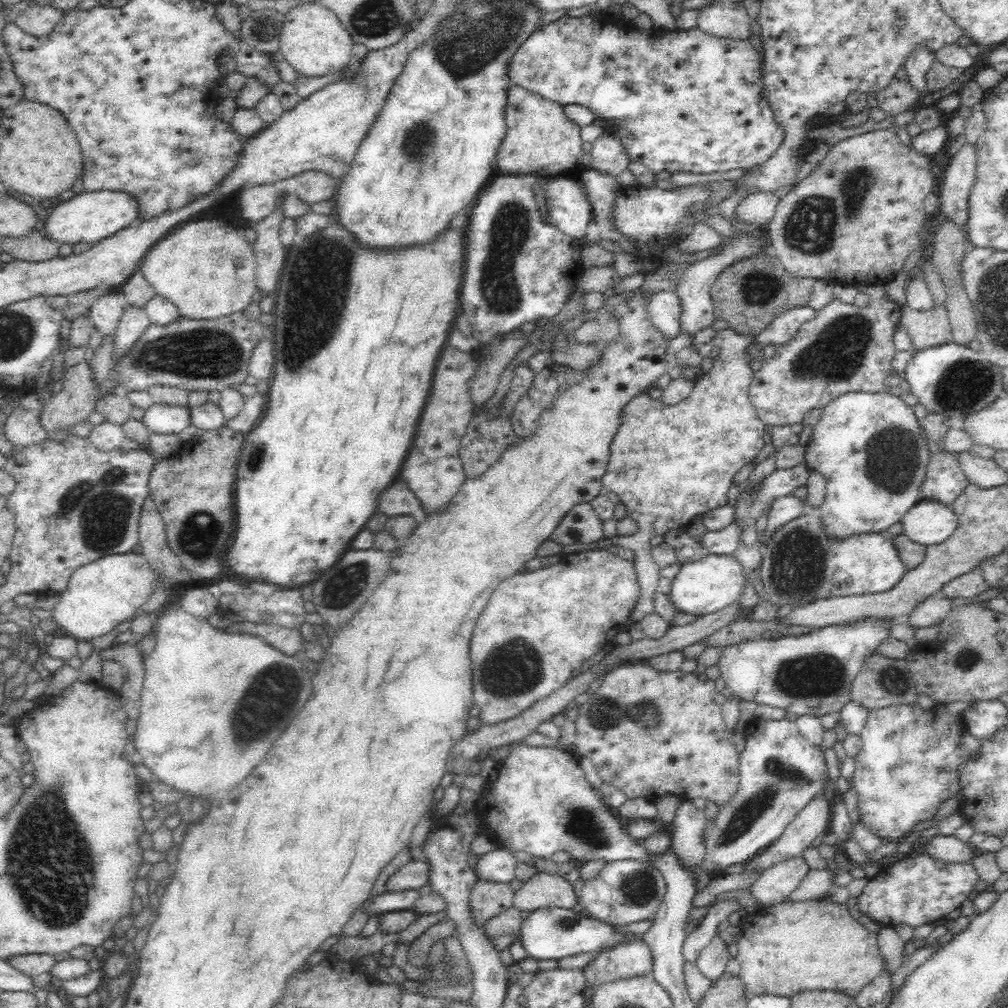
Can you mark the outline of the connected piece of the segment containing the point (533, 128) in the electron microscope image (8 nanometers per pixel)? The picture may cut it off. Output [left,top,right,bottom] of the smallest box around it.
[494,85,583,175]

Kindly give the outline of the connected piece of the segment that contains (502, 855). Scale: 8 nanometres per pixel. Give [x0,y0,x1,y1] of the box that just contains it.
[475,847,516,883]

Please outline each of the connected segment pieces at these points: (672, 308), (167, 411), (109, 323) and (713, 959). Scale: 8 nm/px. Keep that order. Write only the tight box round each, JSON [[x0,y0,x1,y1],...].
[[648,291,681,339],[142,404,191,434],[89,293,126,336],[696,933,730,982]]

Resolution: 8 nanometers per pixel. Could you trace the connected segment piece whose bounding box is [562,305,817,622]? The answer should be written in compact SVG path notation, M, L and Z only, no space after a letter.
M808 306L795 307L776 316L762 332L757 334L740 334L730 327L714 331L711 340L713 346L720 347L719 358L714 361L713 367L695 378L695 385L688 398L666 406L659 400L652 399L648 393L637 394L628 406L622 410L620 426L615 432L610 445L609 463L607 471L601 478L606 492L616 492L627 508L628 517L636 521L638 530L630 536L611 537L588 544L568 544L563 546L564 553L588 552L589 550L604 549L608 545L618 545L633 550L633 563L637 570L637 579L641 588L639 601L631 613L631 621L640 621L646 615L654 612L654 592L658 590L660 567L654 563L651 555L650 539L658 534L665 535L671 528L677 530L680 526L688 526L690 520L697 514L705 514L727 503L726 493L730 488L733 476L744 466L751 463L765 445L762 436L766 425L756 415L756 410L749 399L749 388L754 374L752 366L756 365L747 352L750 345L758 345L760 349L768 344L782 345L800 330L804 322L816 316L816 309Z

